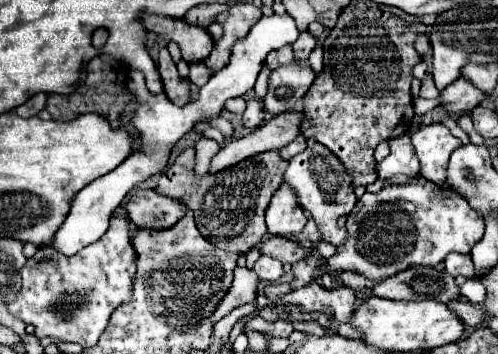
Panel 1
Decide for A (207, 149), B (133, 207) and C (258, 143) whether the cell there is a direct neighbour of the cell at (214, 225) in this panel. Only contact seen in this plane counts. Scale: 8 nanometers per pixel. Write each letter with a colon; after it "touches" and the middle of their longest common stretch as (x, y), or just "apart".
A: touches (194, 171)
B: touches (171, 197)
C: touches (243, 160)

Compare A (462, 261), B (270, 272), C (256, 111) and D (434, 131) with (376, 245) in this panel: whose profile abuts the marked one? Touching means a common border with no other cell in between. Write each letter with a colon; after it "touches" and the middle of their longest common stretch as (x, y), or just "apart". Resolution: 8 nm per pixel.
A: touches (456, 252)
B: apart
C: apart
D: touches (433, 182)

